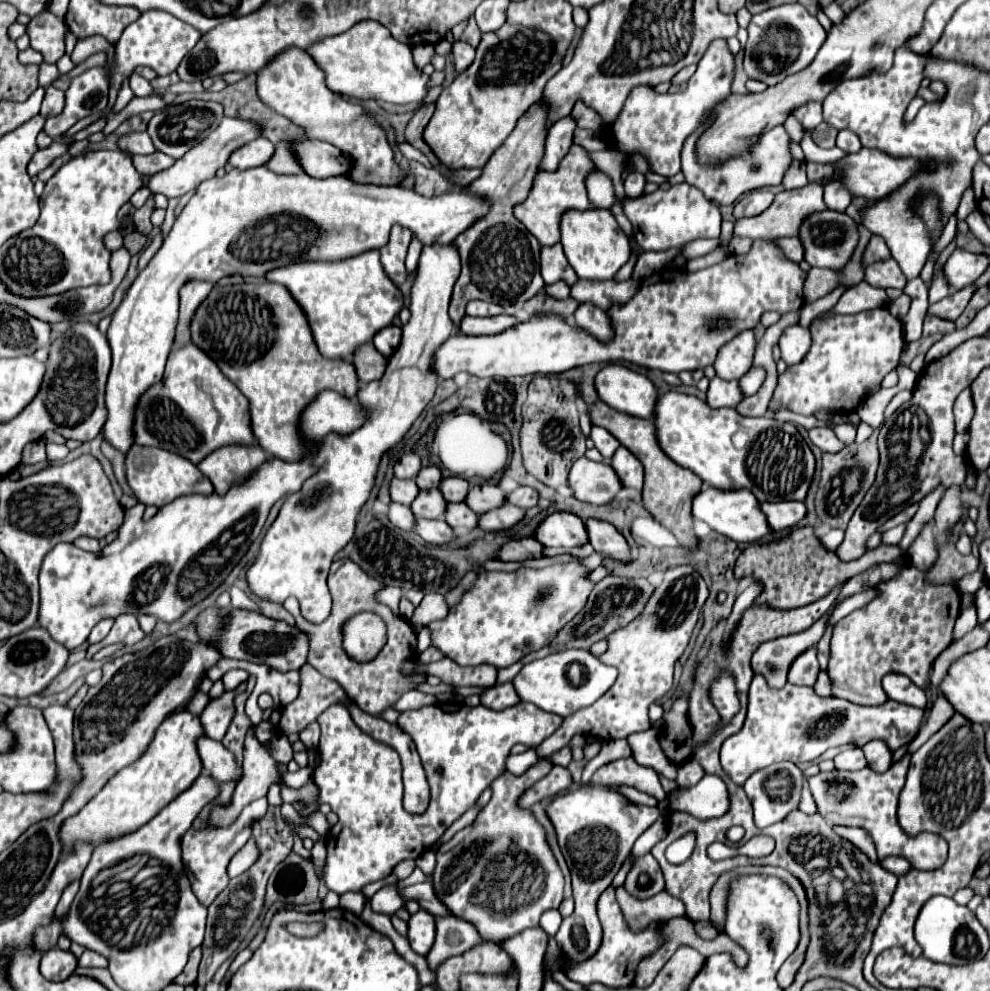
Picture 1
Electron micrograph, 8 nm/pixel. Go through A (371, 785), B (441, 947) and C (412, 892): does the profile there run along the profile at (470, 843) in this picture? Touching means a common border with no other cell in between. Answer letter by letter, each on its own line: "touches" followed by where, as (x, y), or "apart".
A: touches (491, 788)
B: touches (469, 924)
C: touches (440, 899)

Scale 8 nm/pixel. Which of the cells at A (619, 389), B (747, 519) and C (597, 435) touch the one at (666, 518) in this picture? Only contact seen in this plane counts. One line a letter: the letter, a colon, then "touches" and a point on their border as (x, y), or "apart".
A: touches (623, 411)
B: touches (691, 503)
C: touches (609, 432)

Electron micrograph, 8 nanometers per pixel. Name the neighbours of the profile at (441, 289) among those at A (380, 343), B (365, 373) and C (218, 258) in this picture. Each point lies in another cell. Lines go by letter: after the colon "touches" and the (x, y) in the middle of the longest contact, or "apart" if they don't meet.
A: touches (397, 343)
B: touches (379, 377)
C: touches (438, 242)

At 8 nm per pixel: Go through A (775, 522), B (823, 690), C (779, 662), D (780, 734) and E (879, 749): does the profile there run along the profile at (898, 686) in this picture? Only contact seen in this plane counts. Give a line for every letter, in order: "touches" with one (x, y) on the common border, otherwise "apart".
A: apart
B: apart
C: apart
D: touches (905, 703)
E: apart

